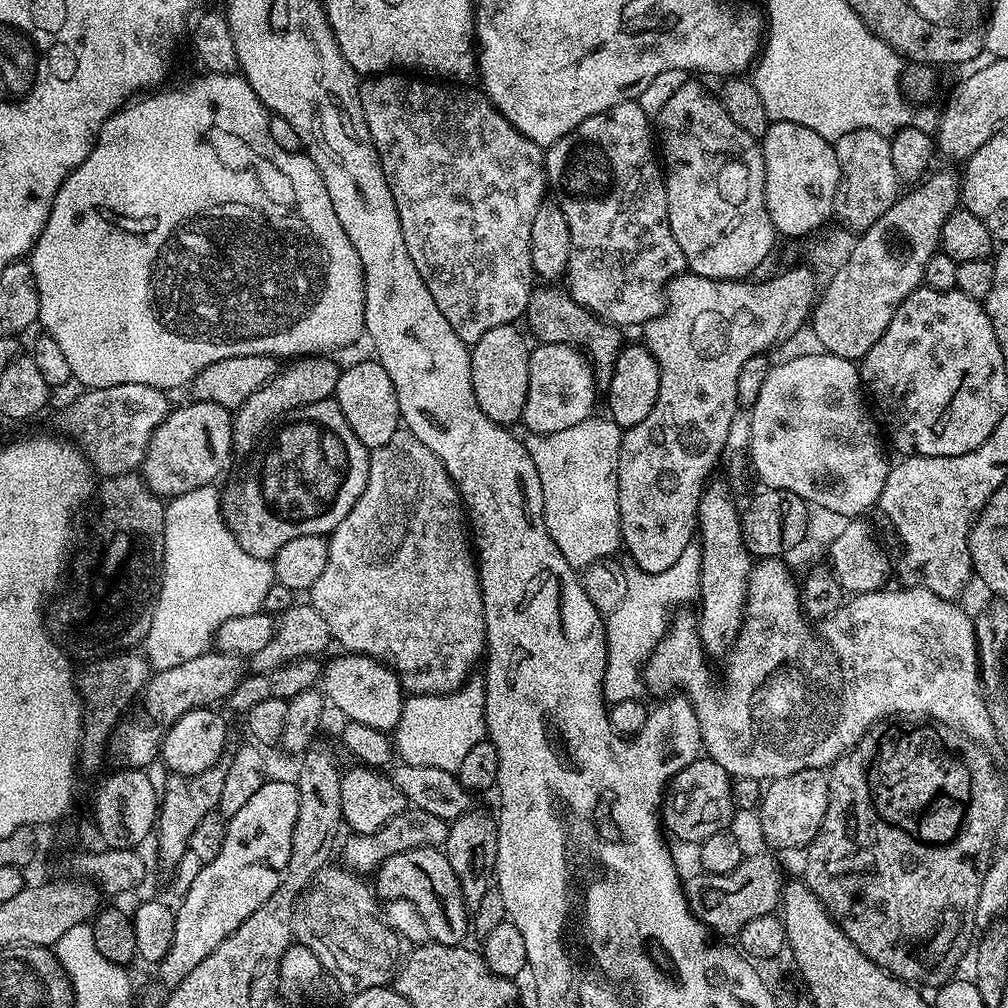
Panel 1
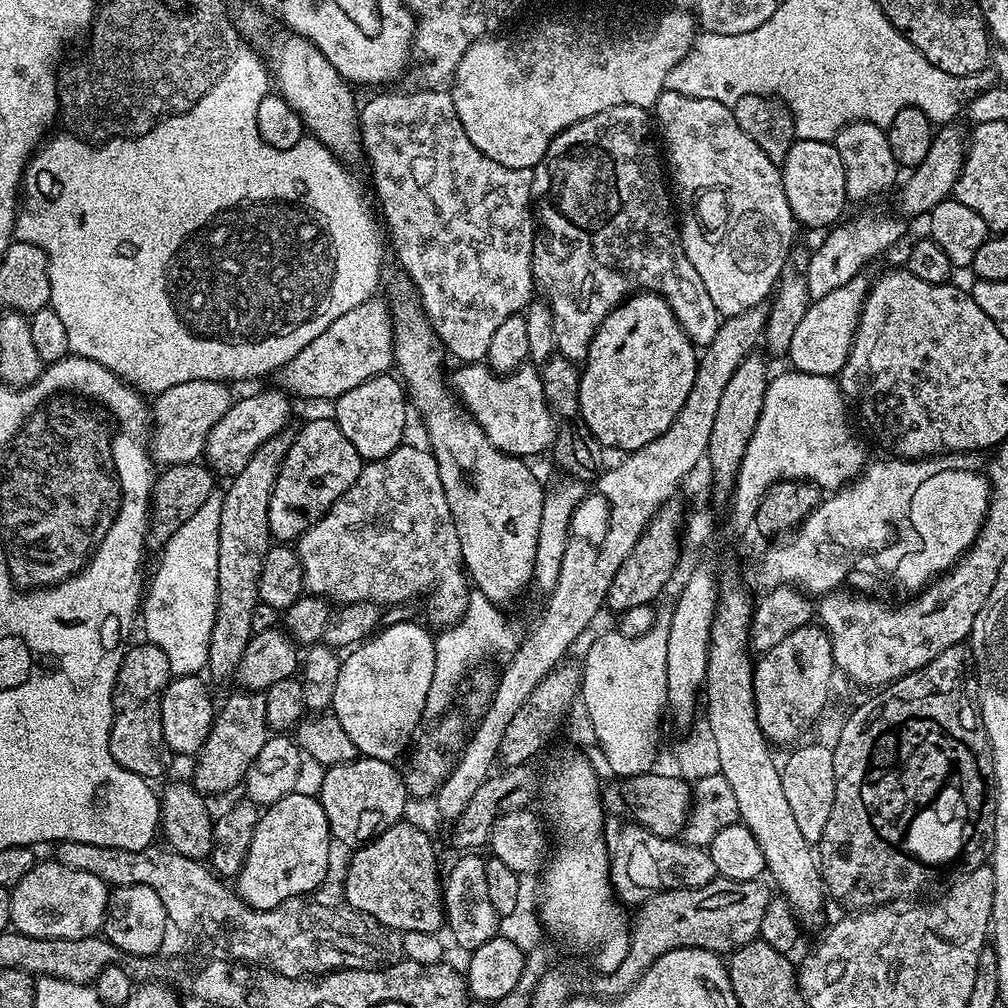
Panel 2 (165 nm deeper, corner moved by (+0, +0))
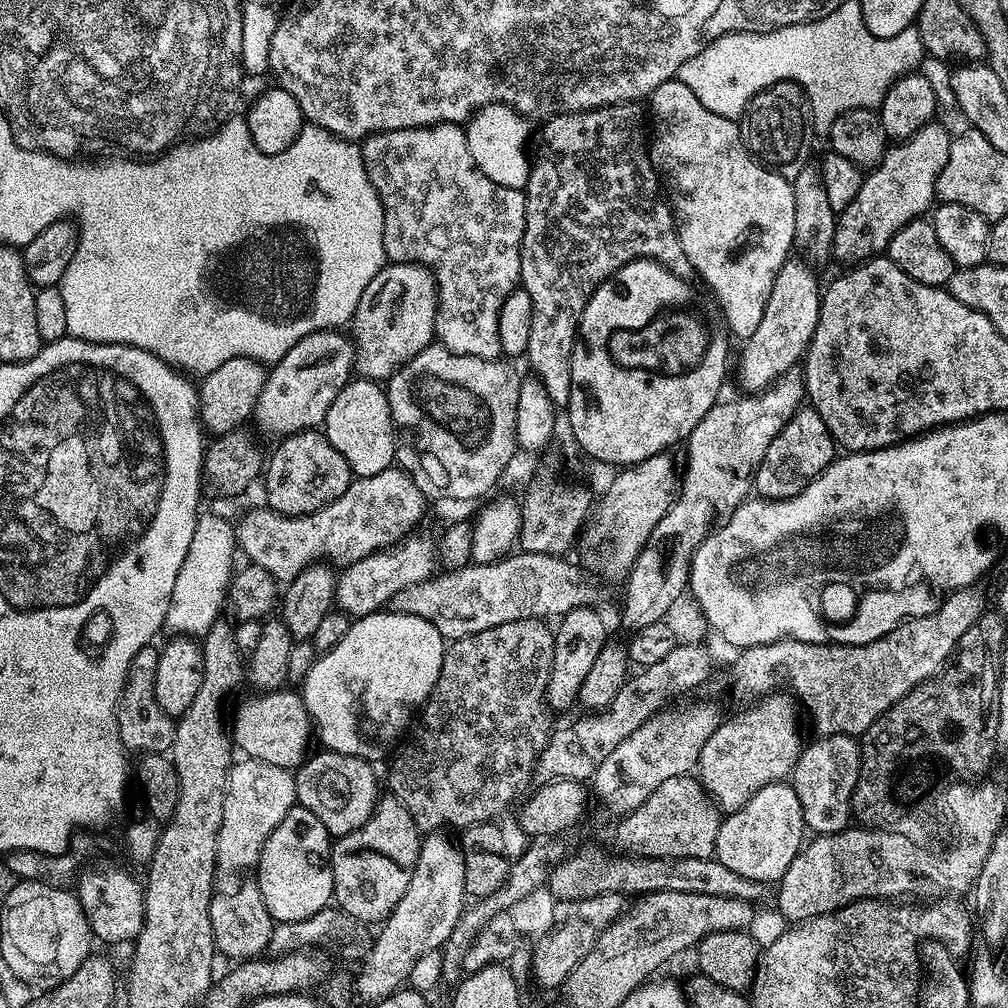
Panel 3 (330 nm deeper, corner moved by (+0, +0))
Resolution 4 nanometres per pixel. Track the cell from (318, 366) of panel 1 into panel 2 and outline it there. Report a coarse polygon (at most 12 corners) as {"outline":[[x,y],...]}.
{"outline":[[285,445],[222,492],[207,667],[231,677],[254,633],[268,511]]}

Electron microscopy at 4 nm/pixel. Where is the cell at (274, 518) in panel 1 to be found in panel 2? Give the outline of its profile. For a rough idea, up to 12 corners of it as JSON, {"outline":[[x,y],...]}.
{"outline":[[335,419],[287,445],[268,531],[296,542],[365,461]]}

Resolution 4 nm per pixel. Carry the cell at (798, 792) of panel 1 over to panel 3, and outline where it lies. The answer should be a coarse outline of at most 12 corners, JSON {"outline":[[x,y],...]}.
{"outline":[[805,743],[792,767],[805,825],[843,832],[853,815],[860,746]]}

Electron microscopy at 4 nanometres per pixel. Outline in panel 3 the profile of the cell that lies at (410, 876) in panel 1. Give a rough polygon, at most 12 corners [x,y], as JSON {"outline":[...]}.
{"outline":[[396,796],[332,845],[332,895],[368,926],[410,884],[422,833]]}

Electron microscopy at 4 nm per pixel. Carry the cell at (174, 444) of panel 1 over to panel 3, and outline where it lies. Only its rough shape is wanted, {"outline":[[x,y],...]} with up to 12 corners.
{"outline":[[343,331],[271,365],[254,424],[283,438],[323,425],[354,372]]}

